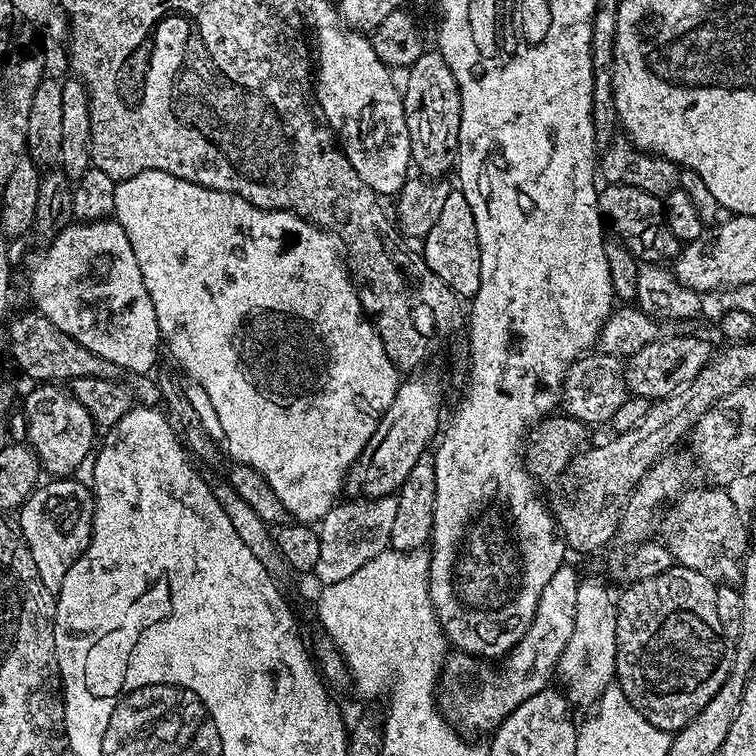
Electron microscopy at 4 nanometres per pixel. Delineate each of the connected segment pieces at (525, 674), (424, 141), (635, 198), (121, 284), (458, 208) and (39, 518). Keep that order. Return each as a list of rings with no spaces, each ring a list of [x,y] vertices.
[[[568,562],[561,564],[558,570],[554,570],[554,578],[546,582],[546,586],[542,589],[542,598],[538,602],[536,616],[530,622],[523,638],[512,647],[507,656],[503,657],[501,664],[504,665],[501,666],[500,672],[495,672],[488,665],[491,663],[481,662],[477,657],[459,650],[453,651],[445,659],[438,681],[438,707],[453,728],[464,734],[469,734],[468,732],[491,734],[518,706],[522,706],[522,702],[526,702],[526,698],[532,696],[533,689],[547,685],[551,681],[548,679],[551,678],[552,672],[554,676],[557,671],[562,654],[566,650],[566,642],[570,642],[570,634],[574,634],[574,618],[578,606],[578,586],[581,577],[576,576],[570,564]]]
[[[426,50],[406,70],[408,81],[402,90],[406,126],[410,130],[412,164],[420,167],[424,178],[440,178],[453,171],[460,146],[460,115],[462,102],[458,82],[446,66],[446,58],[439,50]]]
[[[608,184],[599,189],[600,193],[600,215],[606,221],[607,227],[614,231],[615,239],[621,240],[631,250],[640,262],[652,262],[648,260],[675,261],[680,255],[682,241],[670,234],[670,226],[664,217],[664,201],[654,194],[646,194],[646,190],[638,190],[634,186],[625,184]]]
[[[115,218],[73,222],[45,248],[28,276],[35,311],[98,358],[122,366],[125,373],[151,373],[156,351],[162,348],[158,318],[126,230]]]
[[[453,190],[446,196],[439,201],[438,222],[434,222],[433,228],[423,237],[422,259],[434,274],[438,274],[438,278],[442,278],[442,282],[446,282],[450,291],[461,298],[471,298],[476,295],[482,278],[478,230],[474,226],[472,207],[470,202],[466,202],[464,193]]]
[[[52,478],[47,482],[41,483],[28,501],[20,505],[18,531],[30,550],[30,558],[34,558],[34,566],[38,566],[38,578],[42,578],[42,586],[55,594],[62,586],[62,578],[66,578],[66,570],[70,570],[72,563],[88,549],[92,541],[92,519],[96,502],[91,487],[87,483],[79,484],[76,478]]]

